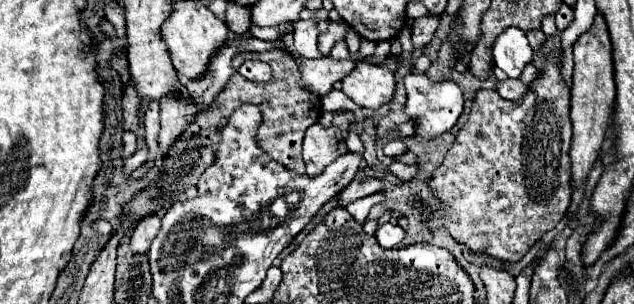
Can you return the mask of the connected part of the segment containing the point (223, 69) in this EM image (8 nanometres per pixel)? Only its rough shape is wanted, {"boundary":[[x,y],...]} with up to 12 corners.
{"boundary":[[293,23],[277,25],[275,41],[231,39],[209,59],[199,79],[185,81],[205,107],[231,77],[237,51],[285,51]]}

